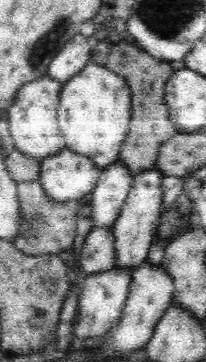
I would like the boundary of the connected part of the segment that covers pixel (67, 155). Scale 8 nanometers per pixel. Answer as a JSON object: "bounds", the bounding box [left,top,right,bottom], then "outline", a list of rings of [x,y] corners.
{"bounds":[39,148,100,202],"outline":[[[65,148],[55,156],[42,158],[39,181],[53,201],[67,202],[68,200],[78,200],[91,192],[100,177],[100,172],[93,160],[90,160],[87,156],[77,155]]]}

